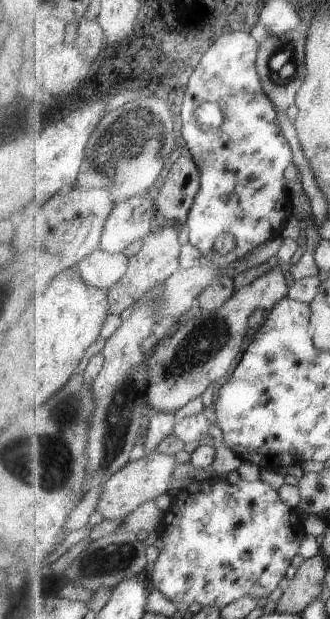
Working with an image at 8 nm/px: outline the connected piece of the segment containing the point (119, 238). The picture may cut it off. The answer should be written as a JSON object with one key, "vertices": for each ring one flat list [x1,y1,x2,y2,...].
{"vertices":[[146,195,118,203,107,219,100,249,110,253,125,252,132,243,144,240,151,233,154,217,156,205]]}

